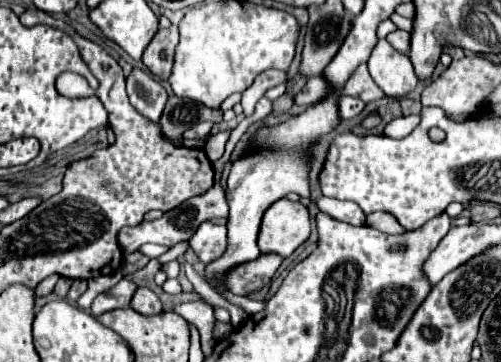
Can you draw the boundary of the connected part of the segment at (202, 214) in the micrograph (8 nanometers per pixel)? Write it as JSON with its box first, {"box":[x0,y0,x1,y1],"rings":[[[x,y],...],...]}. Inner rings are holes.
{"box":[119,183,229,253],"rings":[[[213,183],[213,187],[207,189],[203,195],[195,195],[195,197],[183,201],[179,207],[167,211],[161,219],[157,219],[157,221],[143,221],[143,223],[137,225],[137,227],[121,229],[121,231],[119,231],[119,245],[121,245],[123,253],[137,251],[143,243],[157,243],[157,245],[171,247],[171,245],[175,245],[177,241],[191,239],[191,235],[195,233],[195,229],[197,229],[203,221],[215,219],[215,217],[227,217],[227,215],[229,215],[229,205],[227,205],[227,199],[225,199],[223,185],[221,185],[221,183]]]}

